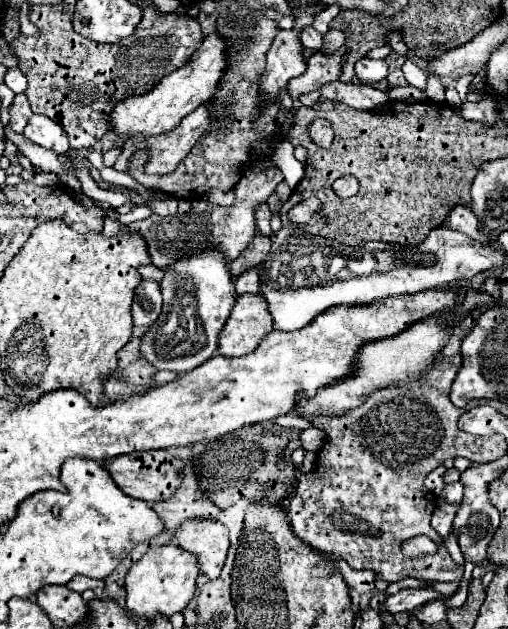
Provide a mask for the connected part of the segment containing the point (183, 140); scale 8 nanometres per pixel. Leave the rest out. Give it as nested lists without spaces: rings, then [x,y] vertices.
[[[209,99],[207,103],[199,105],[199,109],[195,109],[193,113],[189,113],[175,129],[167,131],[167,133],[159,133],[159,137],[129,137],[121,149],[121,155],[119,159],[115,161],[115,169],[117,171],[127,171],[127,163],[129,159],[133,157],[133,153],[139,149],[139,147],[149,147],[151,149],[151,155],[149,155],[149,161],[145,165],[145,173],[149,175],[165,175],[165,173],[173,173],[177,169],[177,165],[187,157],[187,153],[191,151],[191,147],[197,143],[197,139],[209,129],[211,125],[211,105],[215,105],[215,99]]]

